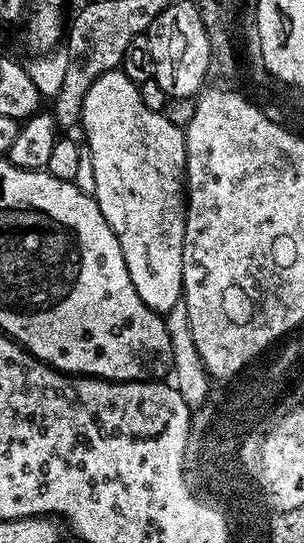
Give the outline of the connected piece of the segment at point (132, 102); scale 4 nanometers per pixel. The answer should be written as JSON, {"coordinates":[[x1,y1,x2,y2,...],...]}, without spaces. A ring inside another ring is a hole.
{"coordinates":[[121,70,106,72,88,90,84,96,82,107,82,119,80,121,80,132,86,135,85,147,88,149,88,172,94,179,92,195,94,201,100,206,100,214,104,214,104,222,112,226,112,234,116,234,116,242,120,242,120,250,124,254,124,266,128,266,128,278,132,278,132,286,136,286,136,294,140,294,140,302,148,306,153,312,165,314,172,310,182,299,182,263,184,262,184,230,186,229,186,193,184,185,186,182,186,134,181,127,173,125,165,114,156,110,148,110,144,106,142,89,139,85,132,83]]}

